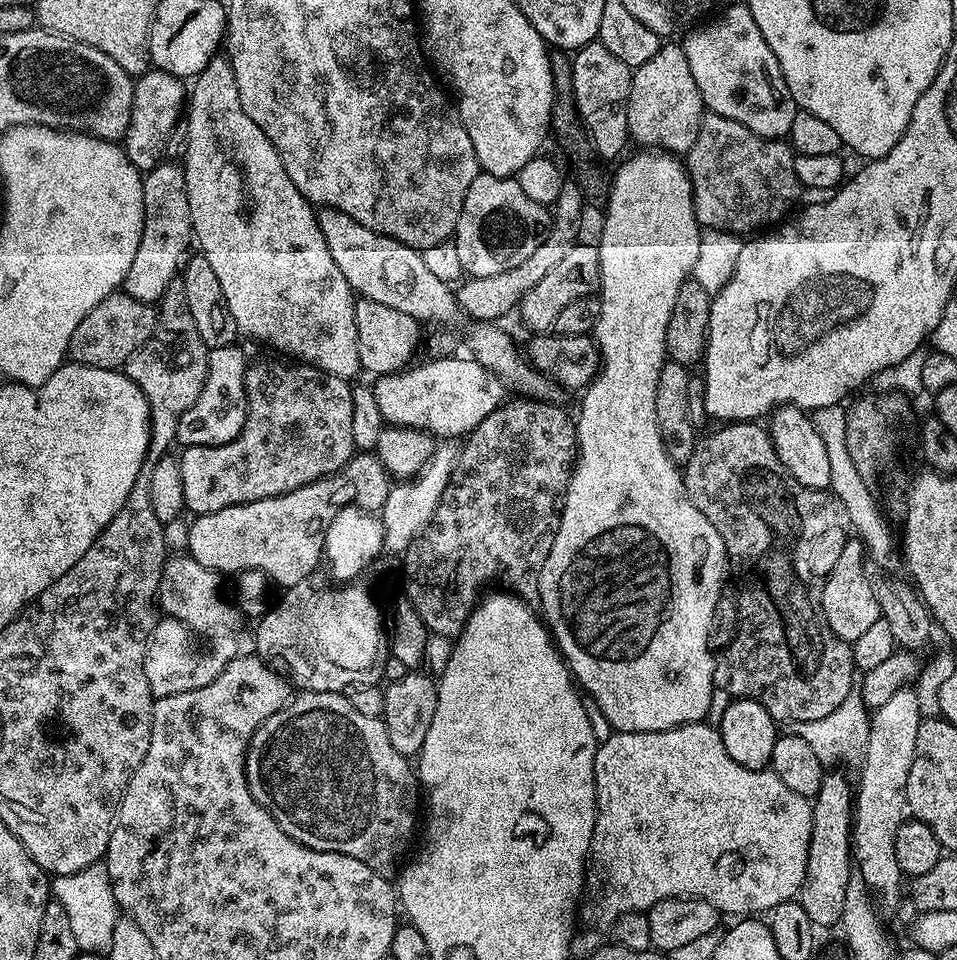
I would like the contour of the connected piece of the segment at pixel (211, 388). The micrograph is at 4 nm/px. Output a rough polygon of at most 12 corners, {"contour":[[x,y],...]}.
{"contour":[[209,351],[208,373],[176,439],[184,448],[238,438],[249,357]]}

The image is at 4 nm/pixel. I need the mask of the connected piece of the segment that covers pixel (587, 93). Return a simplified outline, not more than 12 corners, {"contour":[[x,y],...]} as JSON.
{"contour":[[598,42],[570,65],[595,155],[627,144],[633,69]]}

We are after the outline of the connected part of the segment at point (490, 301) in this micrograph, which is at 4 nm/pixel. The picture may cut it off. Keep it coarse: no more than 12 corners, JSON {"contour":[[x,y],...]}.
{"contour":[[565,179],[530,258],[455,289],[472,322],[500,322],[581,239],[585,198]]}

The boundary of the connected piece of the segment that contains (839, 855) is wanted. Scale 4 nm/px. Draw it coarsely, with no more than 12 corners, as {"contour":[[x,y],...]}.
{"contour":[[825,775],[812,800],[802,910],[839,925],[854,879],[850,788]]}

